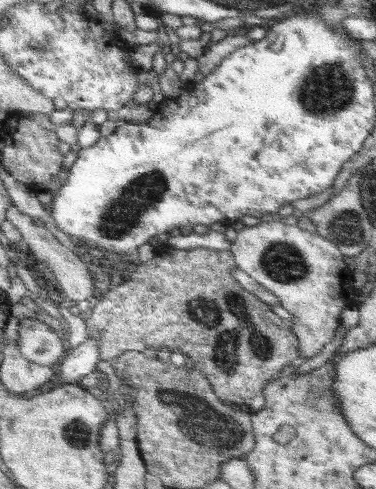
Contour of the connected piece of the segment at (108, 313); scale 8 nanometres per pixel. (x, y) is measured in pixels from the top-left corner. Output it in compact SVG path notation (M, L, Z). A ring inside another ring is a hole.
M166 245L155 249L152 261L137 262L127 279L117 287L110 288L104 298L97 298L87 315L90 338L94 337L95 332L101 332L104 339L101 342L101 360L113 362L127 352L145 352L153 347L157 351L163 348L169 351L179 349L193 361L197 371L211 380L215 394L225 404L252 415L259 413L266 404L261 394L263 384L273 374L287 372L291 362L299 356L299 342L293 328L287 328L289 322L283 322L283 318L277 316L268 304L243 288L230 275L231 271L237 269L236 263L230 250L179 250ZM239 318L243 318L243 328L237 328Z

